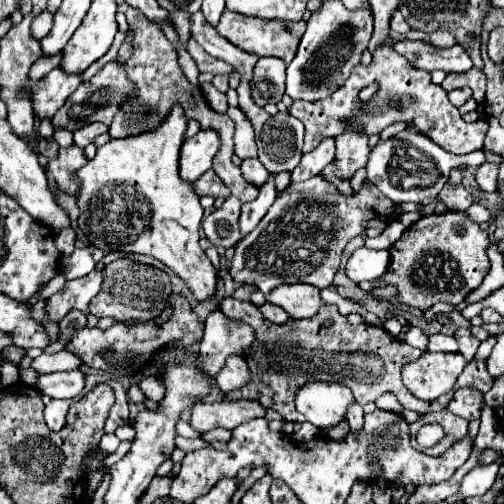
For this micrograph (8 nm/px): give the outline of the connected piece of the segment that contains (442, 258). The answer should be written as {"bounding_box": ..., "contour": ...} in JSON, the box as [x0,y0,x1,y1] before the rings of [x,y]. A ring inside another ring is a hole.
{"bounding_box":[376,212,490,312],"contour":[[[464,212],[428,214],[404,230],[402,238],[390,248],[390,266],[382,278],[376,278],[378,286],[394,286],[398,304],[420,308],[426,312],[436,302],[458,306],[464,298],[476,290],[490,270],[486,256],[488,234],[480,230],[476,222],[466,218]],[[454,226],[464,226],[464,234],[456,234]]]}

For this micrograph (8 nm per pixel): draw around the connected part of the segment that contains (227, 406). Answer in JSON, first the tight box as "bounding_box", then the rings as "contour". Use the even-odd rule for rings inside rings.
{"bounding_box":[190,400,264,432],"contour":[[[238,400],[238,402],[204,402],[204,404],[196,404],[194,412],[192,412],[192,422],[190,426],[198,432],[208,432],[214,428],[226,428],[226,430],[234,430],[238,424],[250,420],[250,418],[258,418],[264,416],[264,408],[262,404],[254,402],[254,400]]]}

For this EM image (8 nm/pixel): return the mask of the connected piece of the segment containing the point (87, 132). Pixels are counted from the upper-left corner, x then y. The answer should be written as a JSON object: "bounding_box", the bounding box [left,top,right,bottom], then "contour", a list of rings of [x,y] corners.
{"bounding_box":[74,122,108,148],"contour":[[[92,122],[92,124],[88,124],[88,126],[84,126],[84,128],[80,128],[80,130],[74,132],[74,144],[80,146],[80,148],[84,148],[86,144],[90,144],[96,136],[100,136],[104,132],[108,132],[108,126],[106,124]]]}

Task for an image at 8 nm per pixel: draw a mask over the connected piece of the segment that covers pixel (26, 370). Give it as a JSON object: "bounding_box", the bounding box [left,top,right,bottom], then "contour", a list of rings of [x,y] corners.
{"bounding_box":[20,356,36,386],"contour":[[[25,356],[22,359],[22,362],[20,362],[20,366],[22,366],[22,376],[20,376],[20,380],[22,380],[22,382],[26,382],[28,386],[32,386],[32,384],[34,384],[32,380],[36,378],[36,372],[31,368],[32,360],[33,359]]]}

